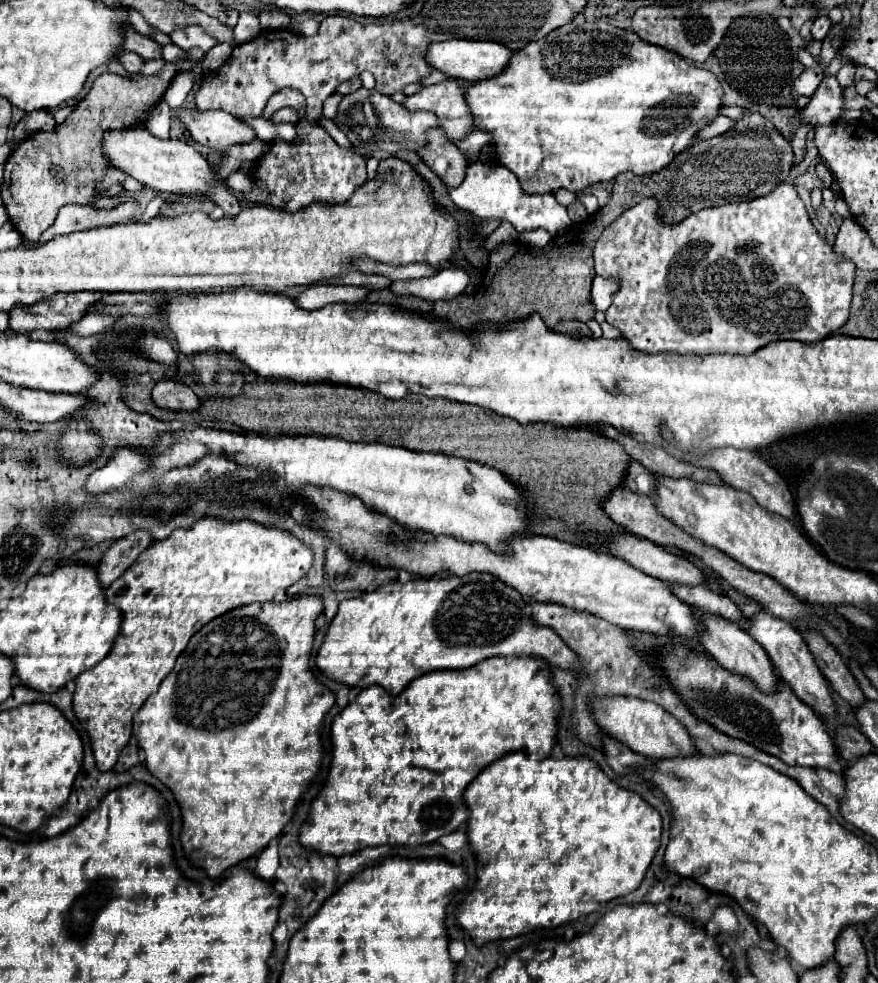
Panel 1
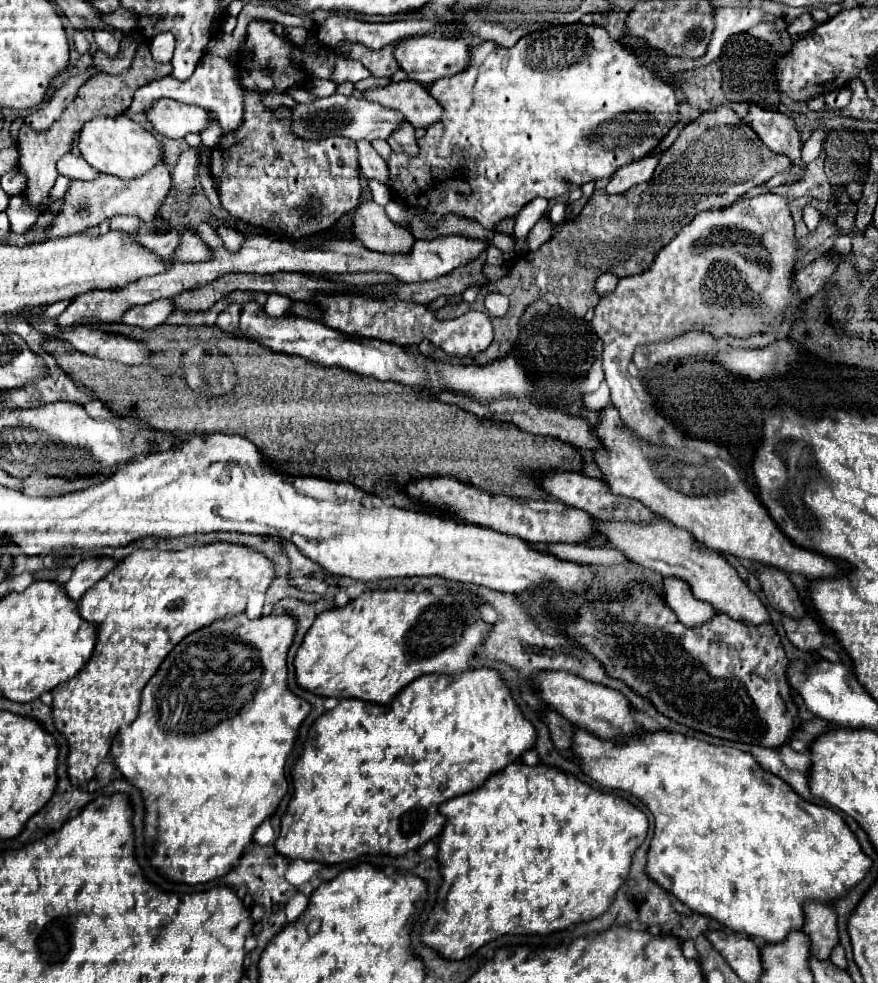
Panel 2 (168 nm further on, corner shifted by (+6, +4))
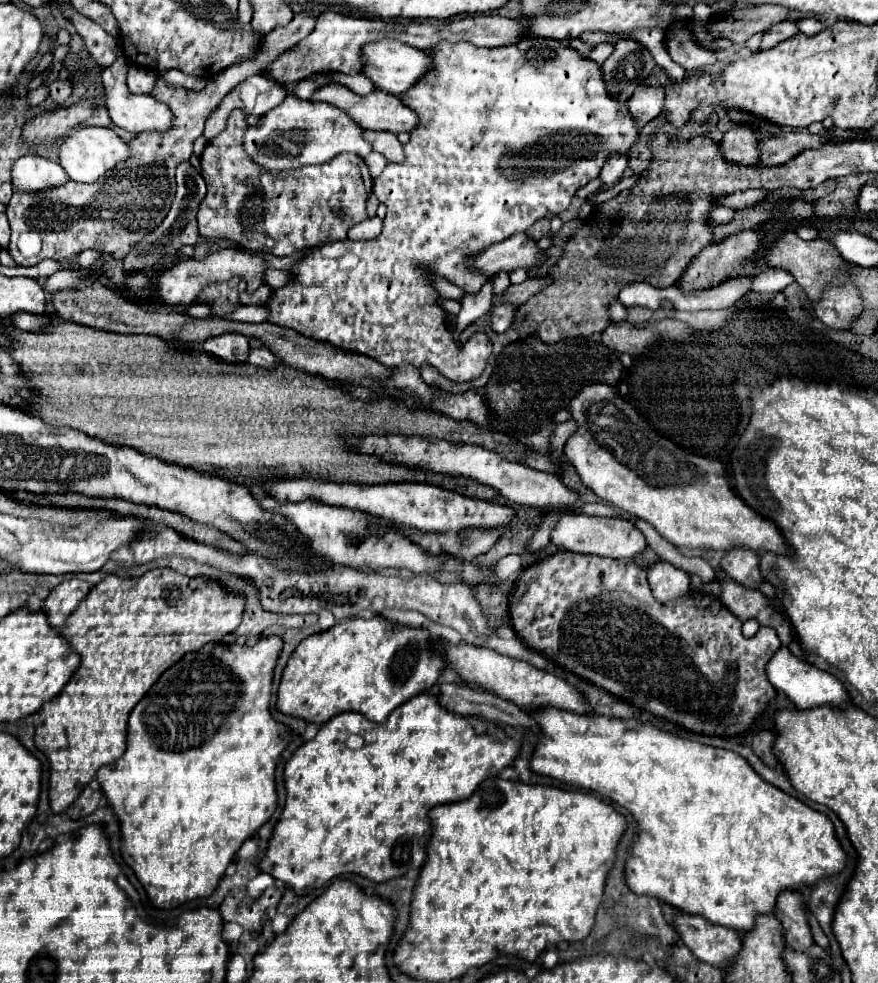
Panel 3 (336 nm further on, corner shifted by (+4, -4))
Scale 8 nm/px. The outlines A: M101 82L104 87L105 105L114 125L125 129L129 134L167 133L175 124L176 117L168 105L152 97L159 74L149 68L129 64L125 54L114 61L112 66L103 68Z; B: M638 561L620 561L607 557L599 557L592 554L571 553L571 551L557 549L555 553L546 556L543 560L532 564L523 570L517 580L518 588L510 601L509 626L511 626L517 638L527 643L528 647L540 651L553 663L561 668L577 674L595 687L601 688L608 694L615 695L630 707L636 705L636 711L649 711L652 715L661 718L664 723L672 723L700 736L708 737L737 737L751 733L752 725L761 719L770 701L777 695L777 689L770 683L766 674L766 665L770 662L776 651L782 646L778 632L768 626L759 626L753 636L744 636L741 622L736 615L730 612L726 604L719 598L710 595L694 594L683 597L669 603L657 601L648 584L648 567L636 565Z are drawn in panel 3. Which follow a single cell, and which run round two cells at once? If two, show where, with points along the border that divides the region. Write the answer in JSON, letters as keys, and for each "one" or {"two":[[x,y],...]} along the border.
{"A":{"two":[[130,65],[126,76],[127,87],[134,93],[148,94],[150,96]]},"B":"one"}

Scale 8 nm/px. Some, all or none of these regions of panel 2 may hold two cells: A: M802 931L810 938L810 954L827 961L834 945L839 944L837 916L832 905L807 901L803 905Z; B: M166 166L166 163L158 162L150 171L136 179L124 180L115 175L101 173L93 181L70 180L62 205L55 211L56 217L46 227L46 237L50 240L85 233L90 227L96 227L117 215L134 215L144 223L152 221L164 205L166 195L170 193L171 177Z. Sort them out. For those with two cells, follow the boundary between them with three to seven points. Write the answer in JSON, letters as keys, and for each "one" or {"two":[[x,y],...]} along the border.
{"A":"one","B":"one"}

